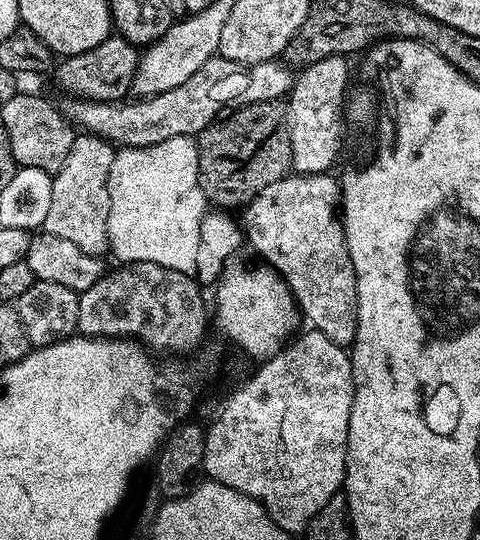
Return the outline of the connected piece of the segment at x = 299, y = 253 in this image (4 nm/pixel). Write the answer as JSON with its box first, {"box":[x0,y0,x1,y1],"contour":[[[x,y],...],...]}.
{"box":[242,173,356,349],"contour":[[[289,173],[284,178],[274,181],[274,185],[266,185],[266,189],[262,189],[262,193],[258,193],[246,204],[242,214],[242,235],[248,238],[250,246],[254,247],[267,262],[280,273],[281,279],[287,283],[292,291],[292,298],[296,300],[296,306],[299,314],[309,319],[311,330],[321,331],[326,337],[330,337],[330,341],[334,341],[338,346],[348,349],[356,342],[356,278],[354,277],[354,265],[350,261],[350,253],[348,252],[348,237],[344,229],[341,216],[338,212],[341,210],[340,202],[341,184],[332,180],[331,174],[322,175],[302,175],[299,173]]]}

